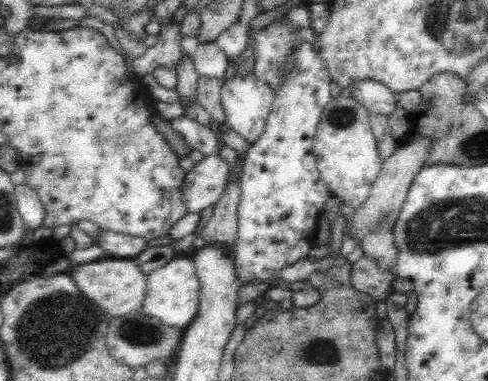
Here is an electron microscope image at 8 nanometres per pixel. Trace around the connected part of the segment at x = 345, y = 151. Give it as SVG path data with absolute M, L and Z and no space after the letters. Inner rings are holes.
M352 96L333 97L323 109L312 144L321 180L333 196L339 196L355 210L369 198L383 162L378 157L376 136L369 118L370 112Z

